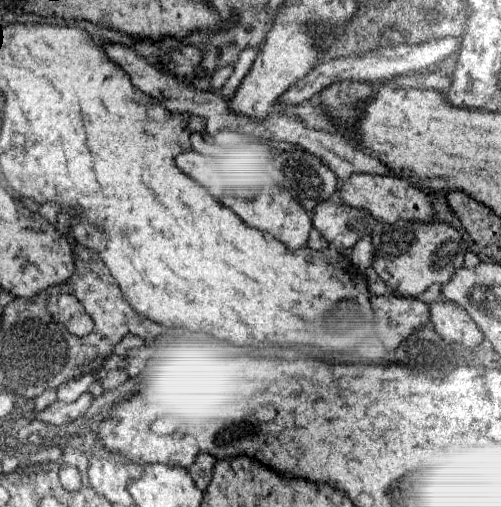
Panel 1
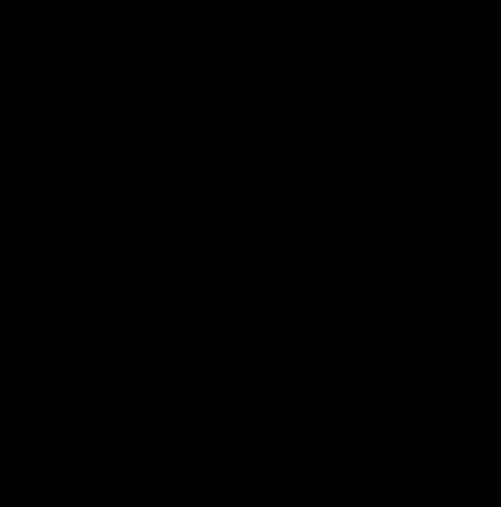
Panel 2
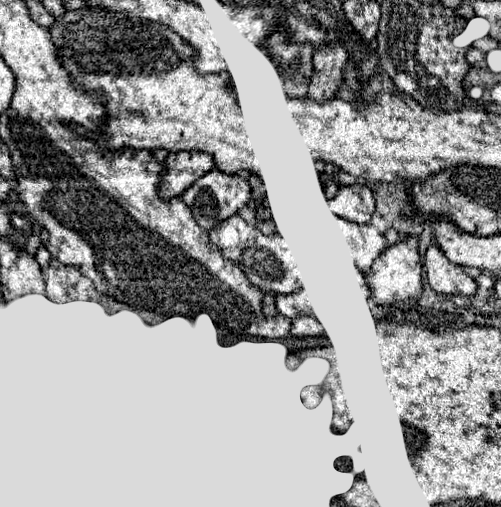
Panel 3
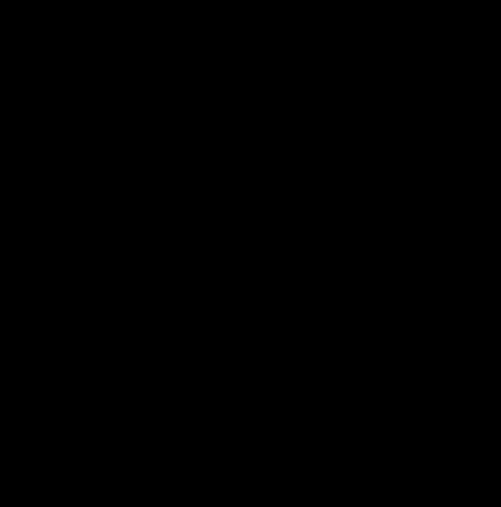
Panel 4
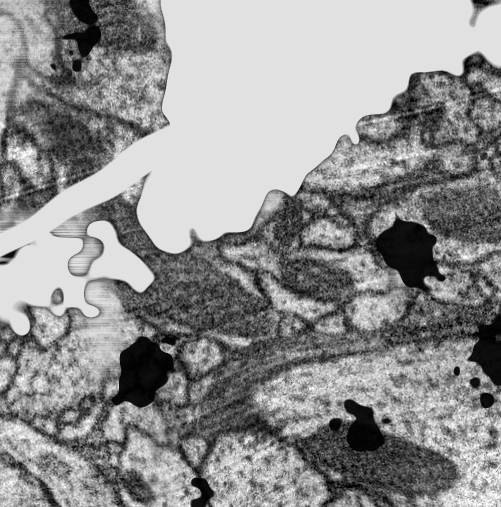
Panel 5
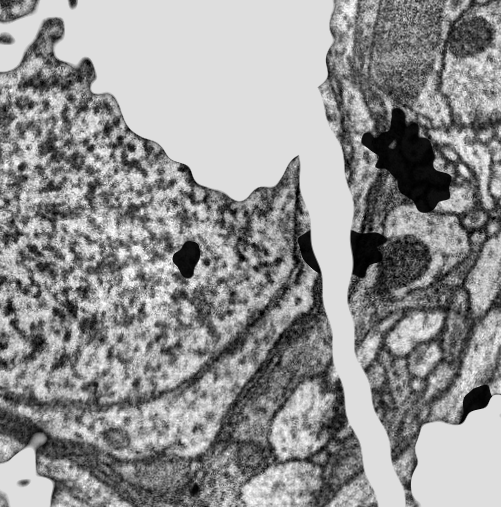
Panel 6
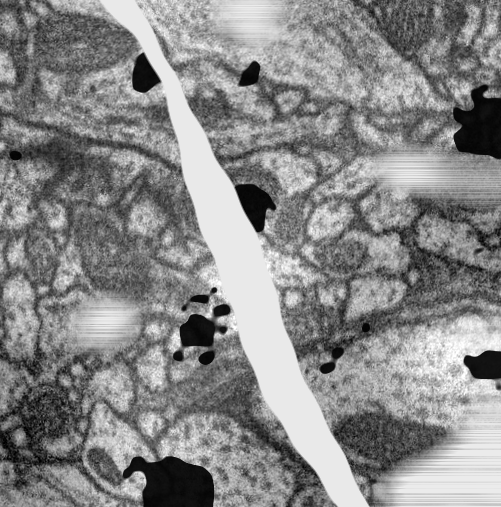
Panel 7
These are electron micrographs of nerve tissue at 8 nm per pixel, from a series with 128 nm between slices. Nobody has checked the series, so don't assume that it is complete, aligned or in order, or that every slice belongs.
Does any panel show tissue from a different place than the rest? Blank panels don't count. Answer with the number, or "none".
6

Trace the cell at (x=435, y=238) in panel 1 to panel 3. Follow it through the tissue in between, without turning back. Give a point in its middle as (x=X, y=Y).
(x=398, y=274)

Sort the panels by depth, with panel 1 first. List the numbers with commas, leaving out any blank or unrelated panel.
1, 3, 5, 7

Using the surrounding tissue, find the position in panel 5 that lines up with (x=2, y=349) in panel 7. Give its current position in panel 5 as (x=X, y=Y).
(x=28, y=349)

